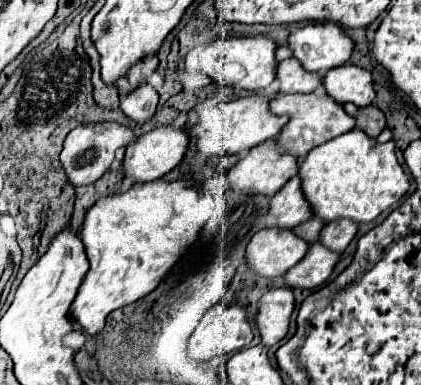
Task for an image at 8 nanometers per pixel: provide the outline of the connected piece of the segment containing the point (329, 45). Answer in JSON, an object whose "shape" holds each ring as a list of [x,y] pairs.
{"shape":[[[306,25],[288,35],[288,47],[306,71],[326,73],[350,59],[354,41],[338,25]]]}

